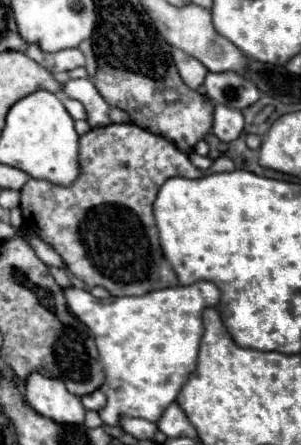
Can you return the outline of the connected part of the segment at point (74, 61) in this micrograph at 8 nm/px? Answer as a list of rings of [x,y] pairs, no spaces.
[[[29,45],[25,55],[37,61],[41,67],[45,67],[51,73],[67,73],[71,69],[85,65],[85,57],[79,49],[63,49],[57,53],[45,53],[41,51],[39,45]]]

